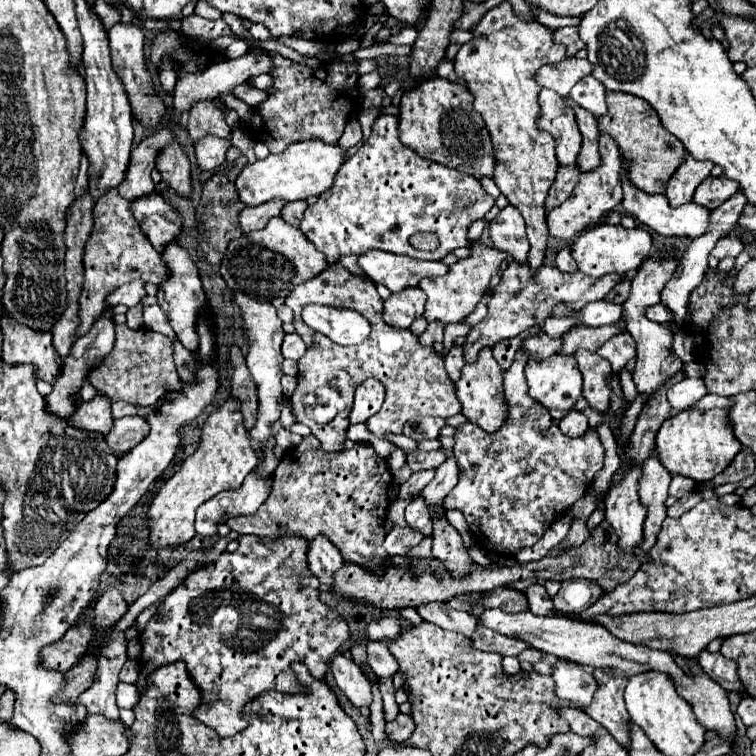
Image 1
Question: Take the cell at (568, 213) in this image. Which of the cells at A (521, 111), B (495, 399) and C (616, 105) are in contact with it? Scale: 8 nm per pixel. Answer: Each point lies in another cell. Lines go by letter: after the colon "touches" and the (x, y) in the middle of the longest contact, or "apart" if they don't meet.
A: touches (547, 225)
B: apart
C: touches (615, 142)

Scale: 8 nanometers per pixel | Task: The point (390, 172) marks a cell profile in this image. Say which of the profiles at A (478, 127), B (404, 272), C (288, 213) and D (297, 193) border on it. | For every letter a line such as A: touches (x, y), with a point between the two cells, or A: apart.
A: touches (428, 158)
B: touches (398, 254)
C: touches (302, 216)
D: touches (333, 180)

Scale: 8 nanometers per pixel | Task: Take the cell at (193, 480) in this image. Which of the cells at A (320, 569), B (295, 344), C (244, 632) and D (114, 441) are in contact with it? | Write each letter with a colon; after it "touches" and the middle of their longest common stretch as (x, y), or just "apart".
A: apart
B: apart
C: apart
D: apart

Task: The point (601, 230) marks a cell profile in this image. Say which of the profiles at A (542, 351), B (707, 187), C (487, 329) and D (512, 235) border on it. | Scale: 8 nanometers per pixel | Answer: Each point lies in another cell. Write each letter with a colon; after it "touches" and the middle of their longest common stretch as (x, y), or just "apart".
A: apart
B: apart
C: touches (600, 276)
D: apart

